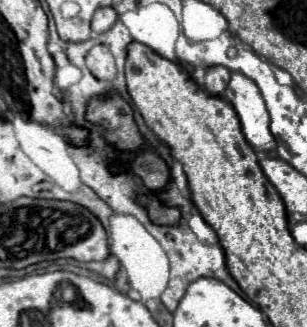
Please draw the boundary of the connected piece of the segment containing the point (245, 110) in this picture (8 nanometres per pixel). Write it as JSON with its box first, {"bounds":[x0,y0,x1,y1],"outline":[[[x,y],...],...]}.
{"bounds":[224,73,276,151],"outline":[[[232,73],[228,93],[224,93],[224,99],[232,103],[234,111],[240,117],[242,133],[256,151],[276,147],[276,139],[268,129],[270,117],[264,99],[260,97],[260,89],[256,89],[256,83],[252,79],[244,77],[242,73]]]}

